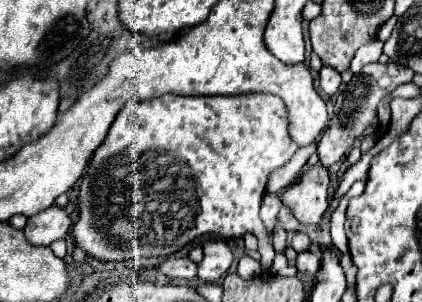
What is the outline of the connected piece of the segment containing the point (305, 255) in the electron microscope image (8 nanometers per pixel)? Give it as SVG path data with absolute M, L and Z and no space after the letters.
M304 250L298 254L296 258L296 268L300 274L308 274L308 276L314 276L316 274L316 268L320 266L320 258L310 252L310 250Z

